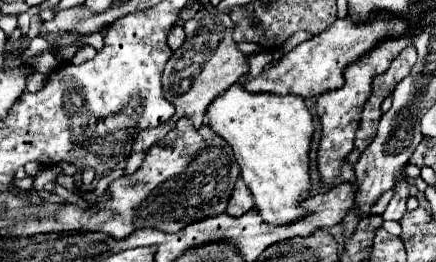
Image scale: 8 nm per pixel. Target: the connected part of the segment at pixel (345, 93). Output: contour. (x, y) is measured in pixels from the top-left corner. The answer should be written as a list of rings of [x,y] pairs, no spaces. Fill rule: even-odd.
[[[406,35],[400,39],[384,39],[384,43],[378,43],[372,51],[362,55],[360,59],[354,59],[346,69],[344,69],[344,87],[336,91],[328,91],[318,97],[316,111],[322,119],[322,141],[318,149],[318,169],[322,175],[324,183],[332,183],[340,175],[340,165],[344,163],[346,155],[354,147],[354,133],[360,125],[362,119],[362,107],[372,95],[372,79],[384,71],[388,71],[390,63],[400,55],[400,51],[408,45],[412,45],[414,35]]]

